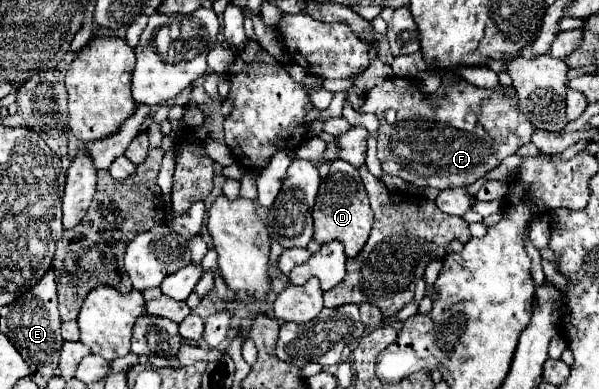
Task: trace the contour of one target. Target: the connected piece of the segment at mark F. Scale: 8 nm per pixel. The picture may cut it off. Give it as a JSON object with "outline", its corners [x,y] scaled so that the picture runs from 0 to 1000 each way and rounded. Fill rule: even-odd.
{"outline":[[[740,190],[736,221],[726,242],[710,237],[683,201],[653,195],[609,242],[609,267],[603,283],[619,288],[636,308],[629,406],[639,427],[639,442],[653,452],[666,452],[676,468],[686,468],[699,483],[723,478],[733,488],[746,488],[746,483],[770,483],[790,473],[793,463],[806,458],[816,437],[830,432],[843,401],[860,396],[866,375],[880,370],[893,334],[890,319],[880,308],[880,298],[866,283],[866,252],[860,221],[833,221],[823,231],[810,231],[776,211],[763,190]],[[649,278],[663,283],[659,319],[649,319],[643,308],[643,283]]]}

